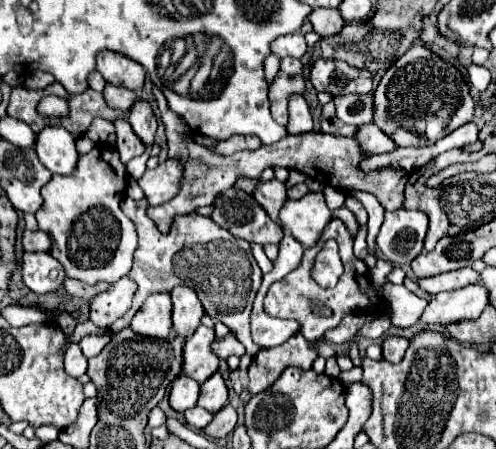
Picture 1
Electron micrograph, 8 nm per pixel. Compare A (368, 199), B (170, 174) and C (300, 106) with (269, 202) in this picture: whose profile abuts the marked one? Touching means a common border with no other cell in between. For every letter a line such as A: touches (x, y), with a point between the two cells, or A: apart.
A: apart
B: apart
C: apart

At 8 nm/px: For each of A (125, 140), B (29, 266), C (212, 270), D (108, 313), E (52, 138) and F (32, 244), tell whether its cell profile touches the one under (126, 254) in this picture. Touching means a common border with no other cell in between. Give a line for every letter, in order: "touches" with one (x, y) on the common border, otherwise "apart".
A: touches (118, 155)
B: touches (59, 262)
C: touches (135, 232)
D: touches (119, 279)
E: touches (69, 174)
F: touches (49, 236)

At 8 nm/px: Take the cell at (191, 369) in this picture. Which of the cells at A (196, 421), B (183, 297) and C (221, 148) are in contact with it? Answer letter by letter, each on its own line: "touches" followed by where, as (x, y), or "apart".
A: apart
B: touches (193, 332)
C: apart

